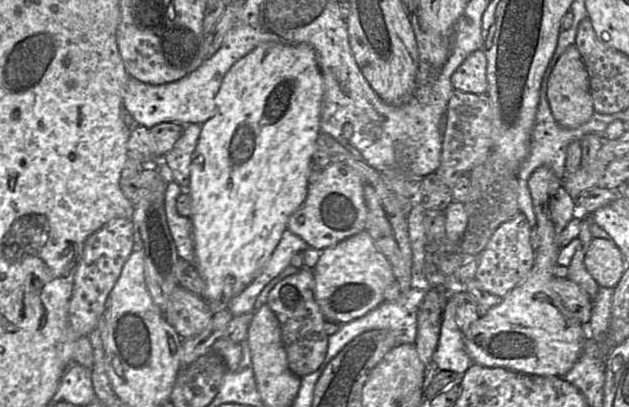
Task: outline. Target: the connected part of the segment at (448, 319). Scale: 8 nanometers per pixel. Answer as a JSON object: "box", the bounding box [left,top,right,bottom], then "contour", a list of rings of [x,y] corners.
{"box":[432,298,472,375],"contour":[[[449,298],[443,312],[439,341],[432,356],[432,365],[437,370],[448,370],[462,375],[472,361],[466,351],[464,335],[455,322],[455,314],[455,303]]]}

